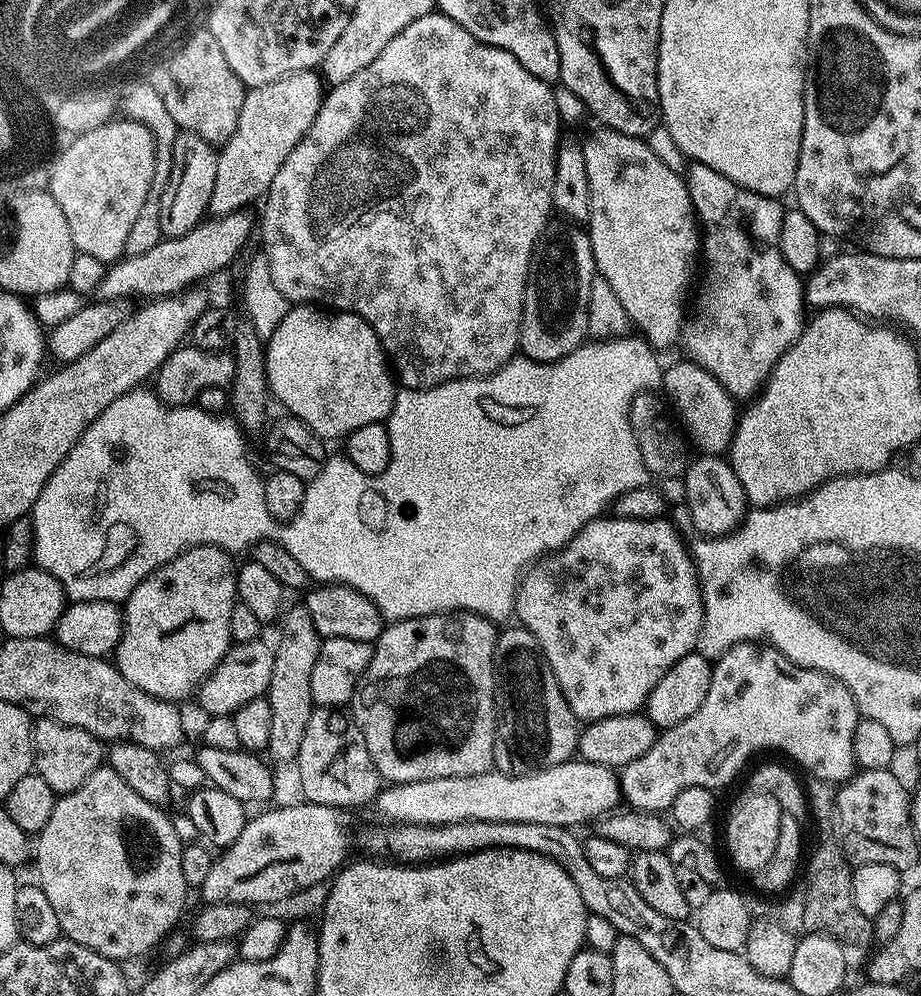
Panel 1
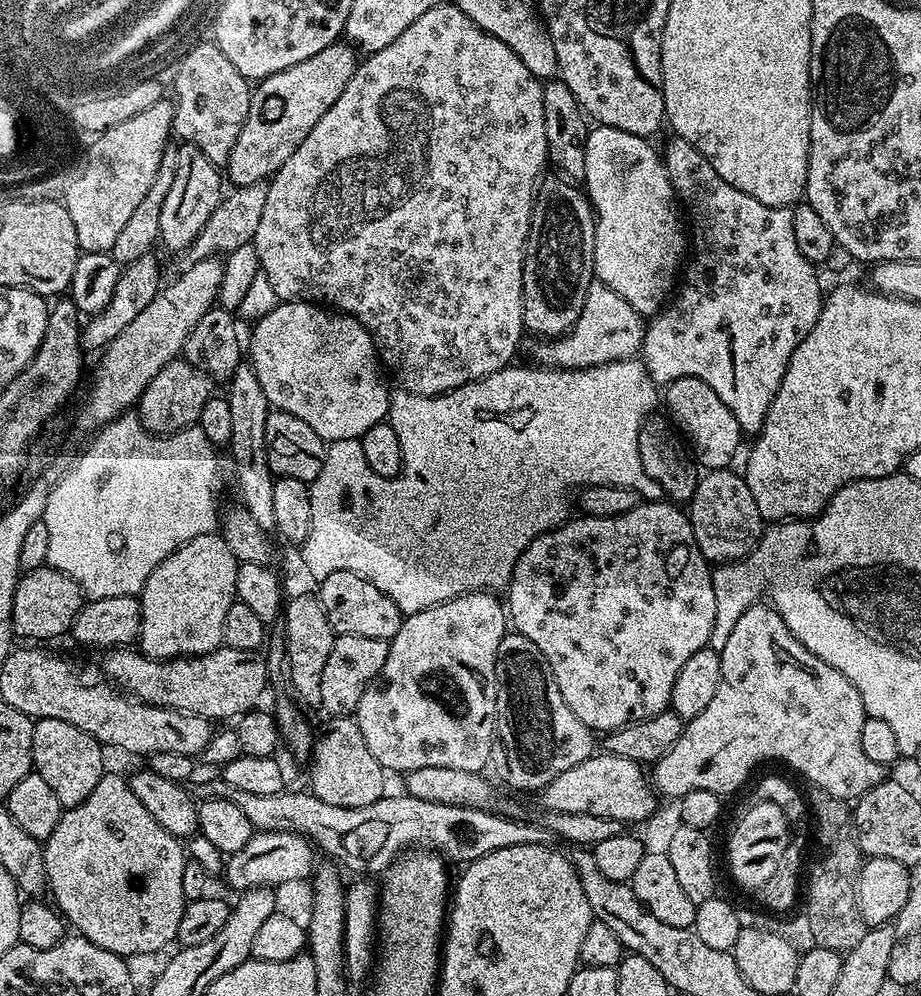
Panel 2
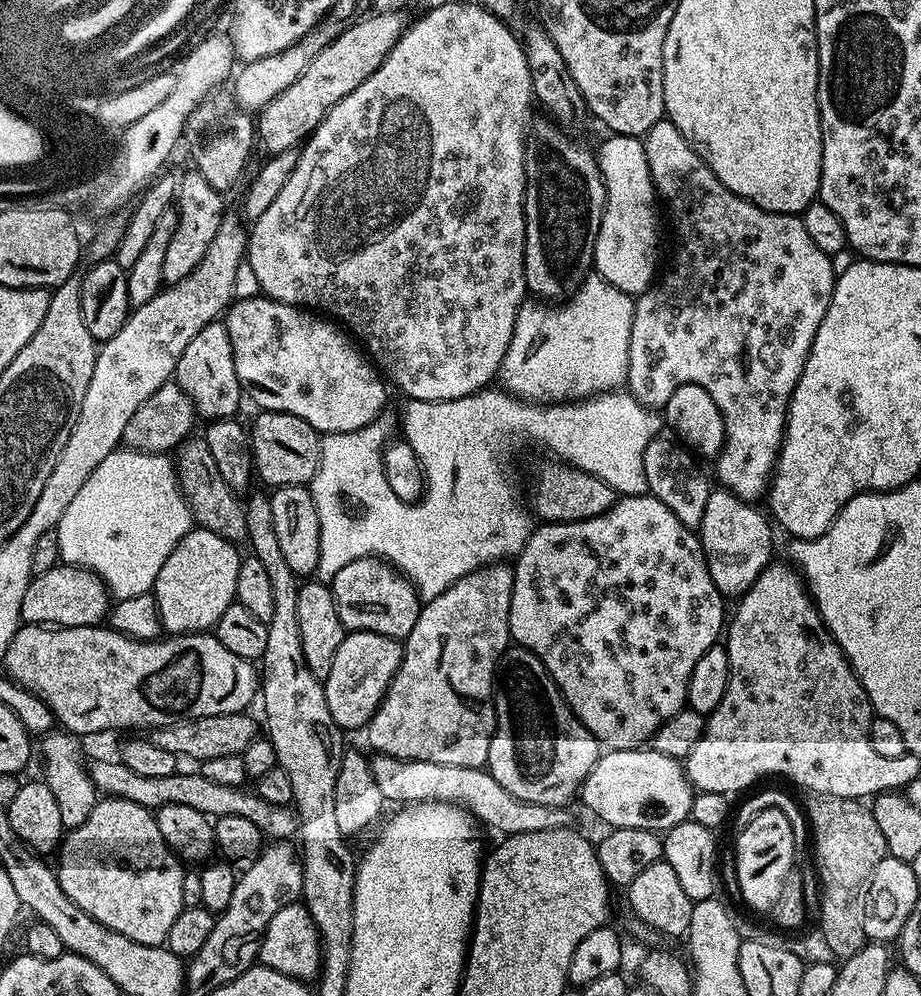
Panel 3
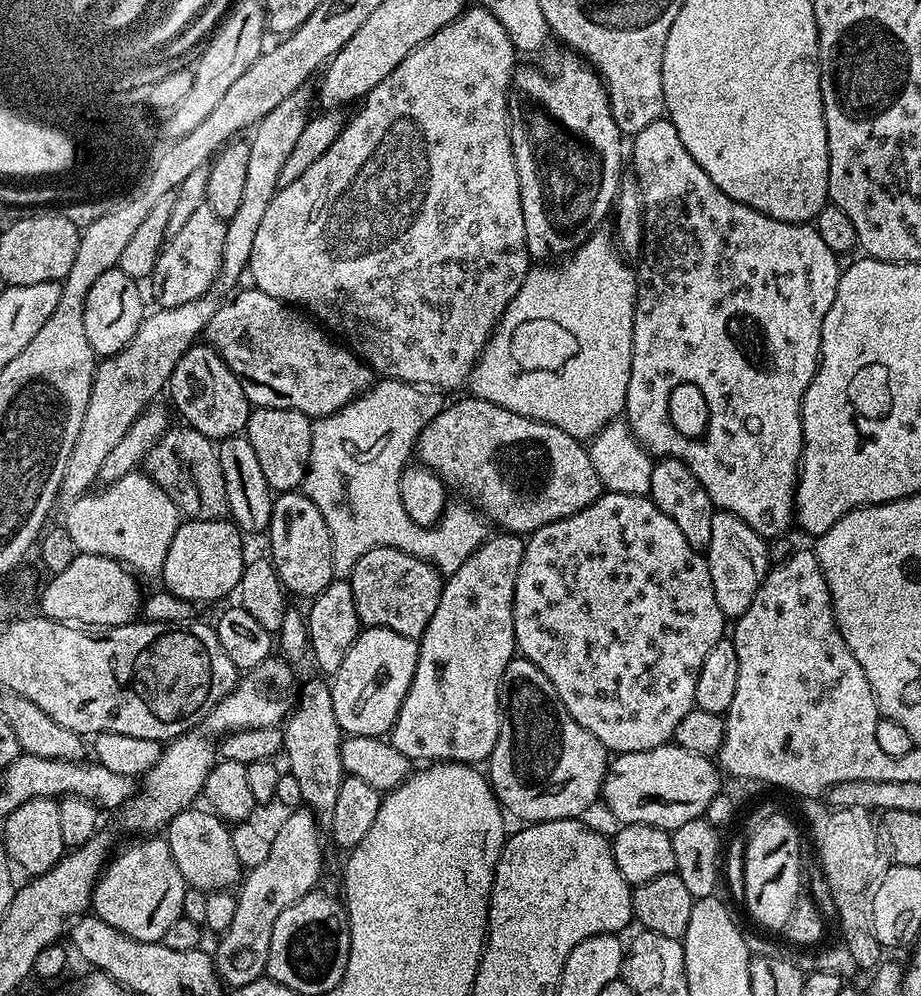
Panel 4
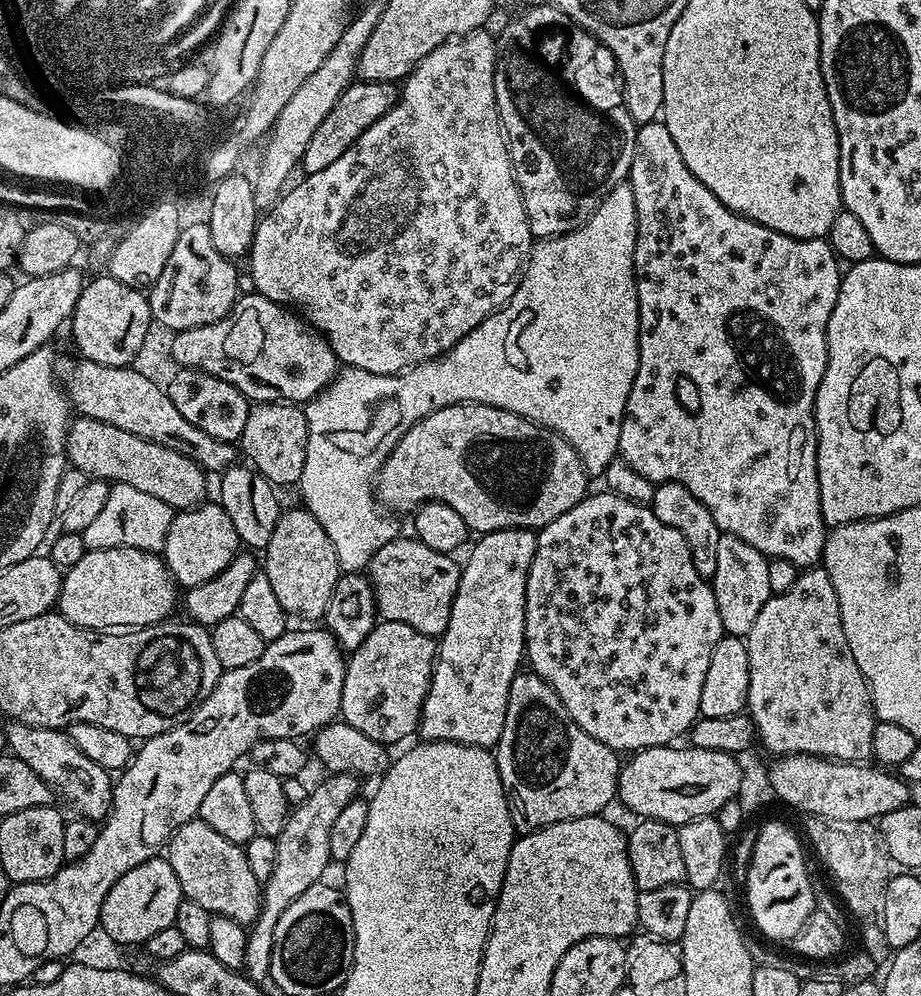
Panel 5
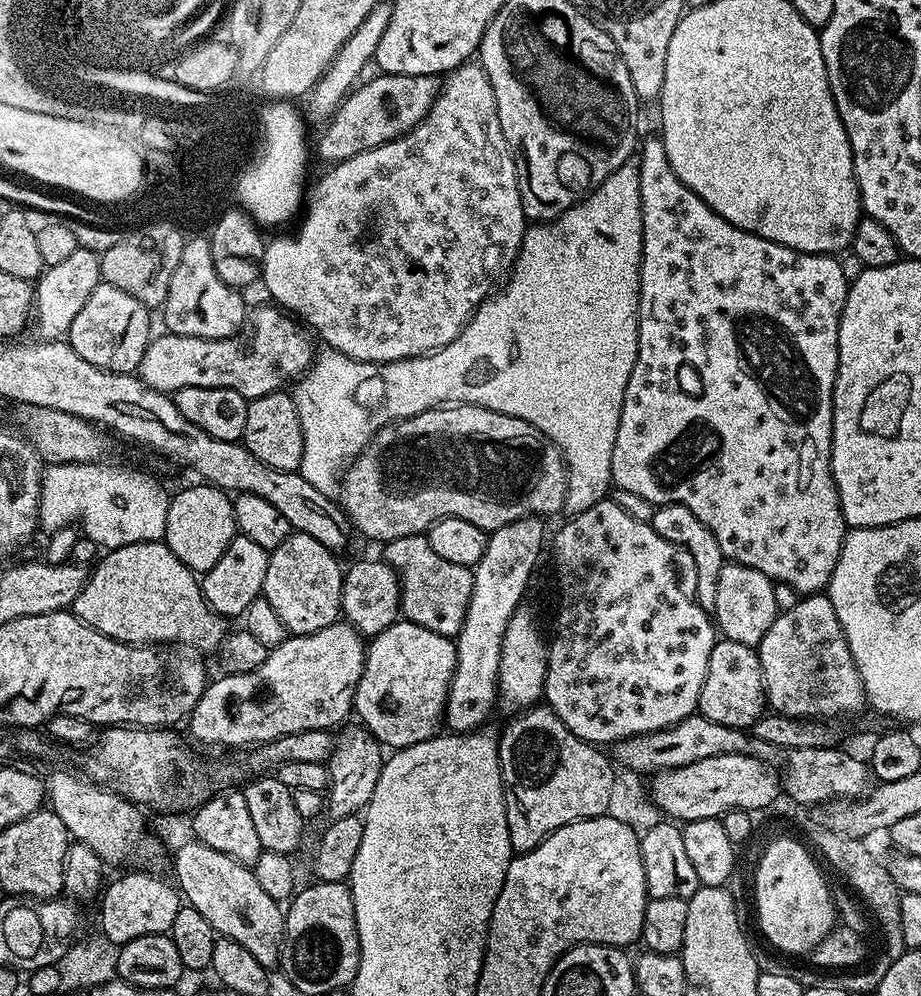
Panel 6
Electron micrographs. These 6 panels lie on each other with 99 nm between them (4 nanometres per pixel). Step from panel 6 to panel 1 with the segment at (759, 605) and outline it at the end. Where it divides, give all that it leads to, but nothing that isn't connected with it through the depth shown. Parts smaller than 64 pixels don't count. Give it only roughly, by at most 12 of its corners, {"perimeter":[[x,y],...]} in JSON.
{"perimeter":[[697,455],[683,474],[688,516],[726,536],[748,499],[723,455]]}

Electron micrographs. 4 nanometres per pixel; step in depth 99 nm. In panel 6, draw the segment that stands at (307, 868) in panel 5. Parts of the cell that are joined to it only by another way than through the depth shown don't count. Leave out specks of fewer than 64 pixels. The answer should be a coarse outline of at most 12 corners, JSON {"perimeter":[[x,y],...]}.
{"perimeter":[[345,727],[326,762],[326,812],[363,813],[386,752],[367,728]]}

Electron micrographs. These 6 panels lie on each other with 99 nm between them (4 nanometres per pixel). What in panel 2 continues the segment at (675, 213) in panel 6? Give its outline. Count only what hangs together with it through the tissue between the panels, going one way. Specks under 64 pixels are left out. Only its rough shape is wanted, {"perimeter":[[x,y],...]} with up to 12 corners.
{"perimeter":[[662,148],[690,259],[647,321],[653,385],[755,434],[818,322],[791,207]]}

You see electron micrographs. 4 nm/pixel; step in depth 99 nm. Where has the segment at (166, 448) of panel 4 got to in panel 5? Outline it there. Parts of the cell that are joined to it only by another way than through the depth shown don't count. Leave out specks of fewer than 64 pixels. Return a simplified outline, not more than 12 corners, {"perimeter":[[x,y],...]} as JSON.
{"perimeter":[[89,416],[66,438],[85,477],[173,510],[205,503],[194,458]]}

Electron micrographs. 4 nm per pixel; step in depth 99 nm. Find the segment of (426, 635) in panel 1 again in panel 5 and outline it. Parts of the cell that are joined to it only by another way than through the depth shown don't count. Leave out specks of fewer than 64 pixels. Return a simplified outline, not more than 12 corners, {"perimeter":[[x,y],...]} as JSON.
{"perimeter":[[530,528],[485,532],[439,637],[421,741],[495,749],[525,659]]}

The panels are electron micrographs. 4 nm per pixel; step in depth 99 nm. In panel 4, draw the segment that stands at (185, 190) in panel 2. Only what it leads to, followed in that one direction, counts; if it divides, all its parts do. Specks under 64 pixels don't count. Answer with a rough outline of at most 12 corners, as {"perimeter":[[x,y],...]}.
{"perimeter":[[207,203],[167,237],[150,277],[160,308],[209,295],[226,222]]}

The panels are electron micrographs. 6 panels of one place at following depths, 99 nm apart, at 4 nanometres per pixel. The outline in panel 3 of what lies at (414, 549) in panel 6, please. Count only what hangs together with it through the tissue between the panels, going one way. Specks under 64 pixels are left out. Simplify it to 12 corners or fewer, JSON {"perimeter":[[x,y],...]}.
{"perimeter":[[375,556],[330,581],[348,632],[403,641],[422,607],[399,568]]}

